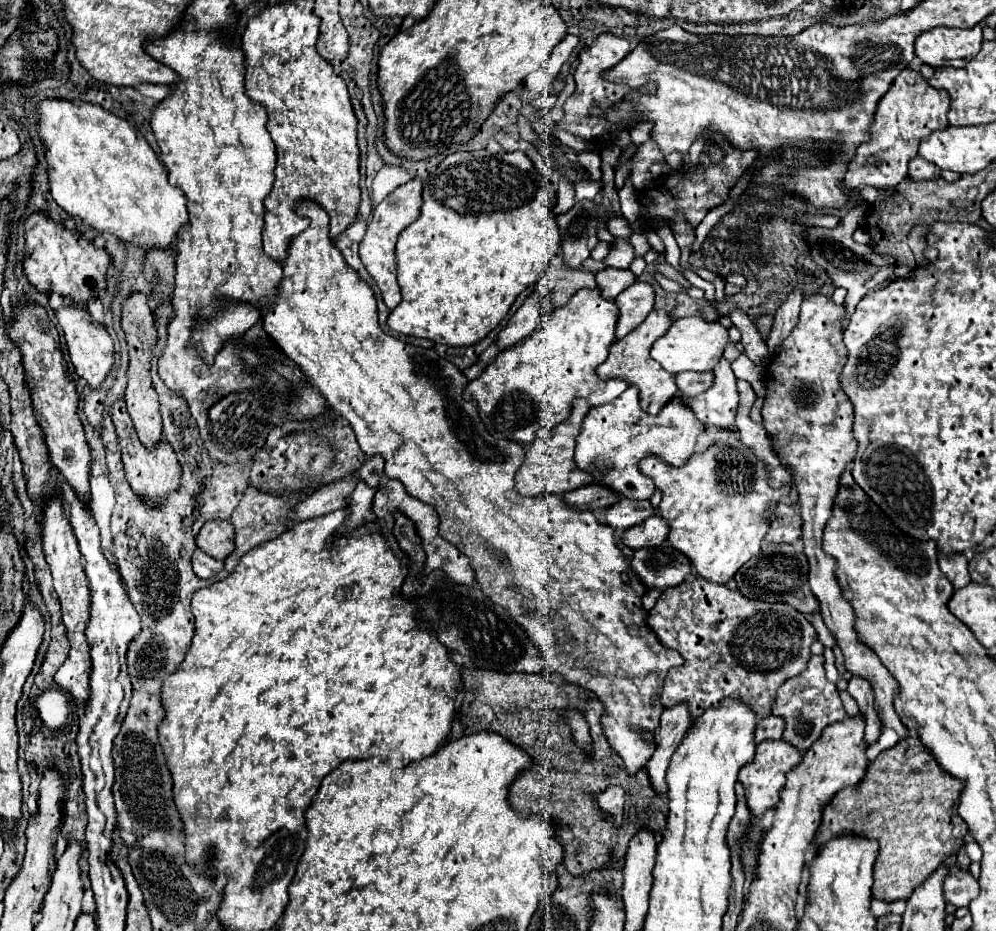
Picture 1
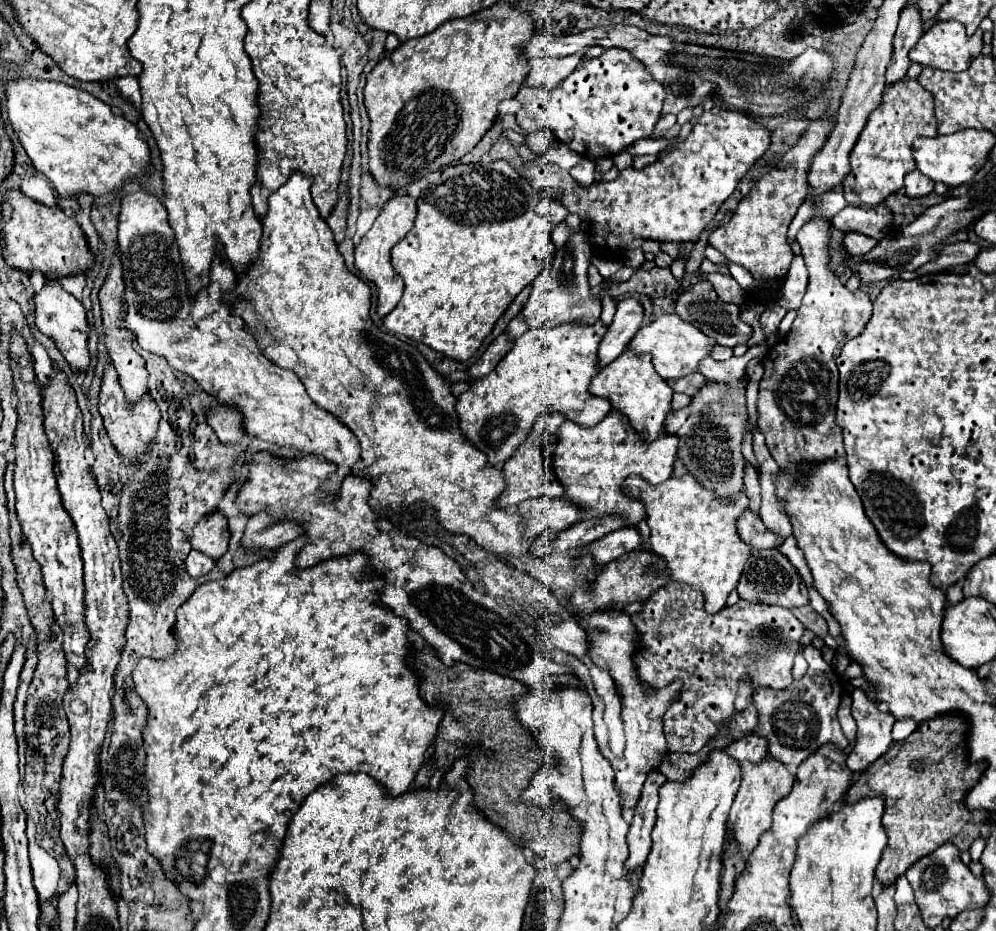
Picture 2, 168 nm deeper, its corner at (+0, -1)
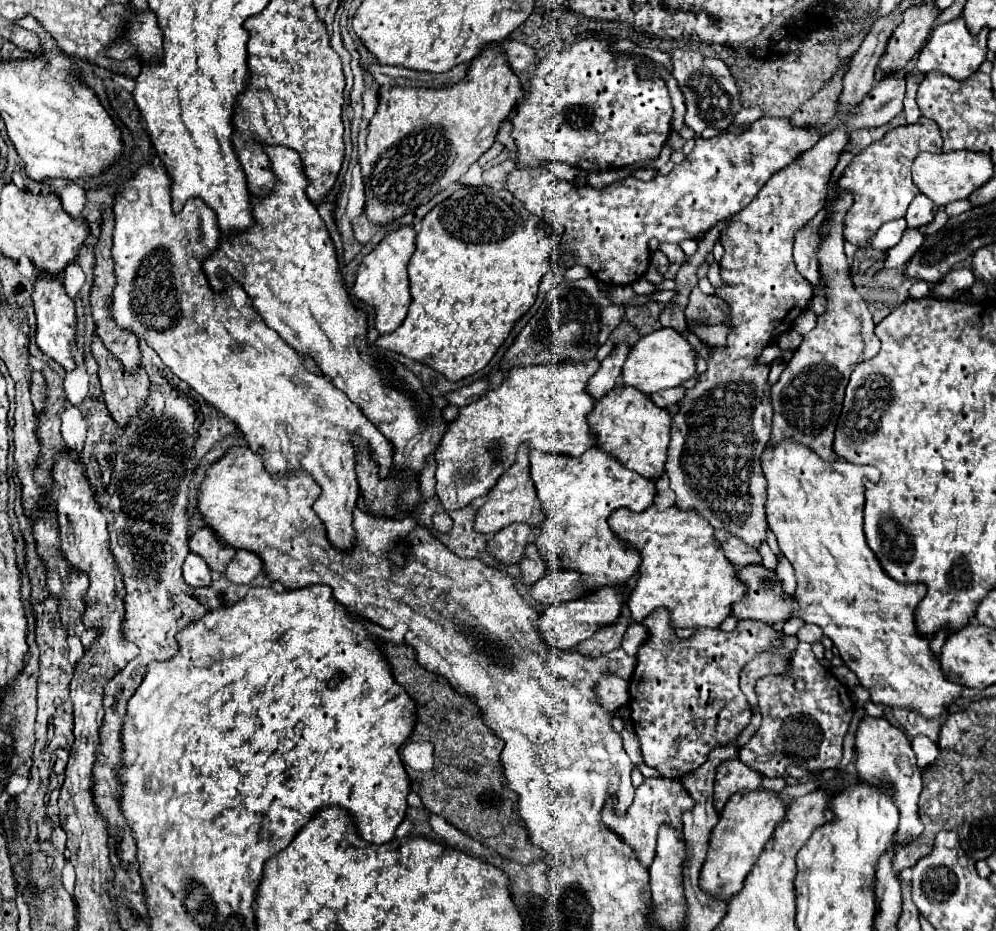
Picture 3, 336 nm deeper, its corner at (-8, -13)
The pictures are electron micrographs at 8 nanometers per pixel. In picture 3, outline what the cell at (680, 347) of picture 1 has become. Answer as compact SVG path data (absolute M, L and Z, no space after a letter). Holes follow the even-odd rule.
M659 328L643 336L627 354L621 372L621 384L633 386L645 394L659 392L665 388L681 386L685 380L695 376L695 350L683 334L677 334L673 328Z

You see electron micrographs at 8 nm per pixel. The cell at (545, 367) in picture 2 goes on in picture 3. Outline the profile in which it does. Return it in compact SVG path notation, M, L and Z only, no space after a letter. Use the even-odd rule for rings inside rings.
M597 360L547 368L513 368L497 390L491 390L477 402L461 408L459 416L449 424L435 450L435 490L443 508L447 512L461 510L471 500L485 496L491 486L495 486L501 472L515 462L515 454L521 444L529 444L529 450L571 458L577 458L589 450L595 444L595 438L589 430L587 414L595 402L587 396L585 386L597 368Z

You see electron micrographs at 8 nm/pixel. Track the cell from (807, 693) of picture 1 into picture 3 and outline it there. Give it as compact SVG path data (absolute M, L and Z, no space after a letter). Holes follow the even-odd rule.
M799 642L797 650L793 652L789 674L787 676L763 676L763 680L757 680L755 684L755 694L759 698L759 710L763 716L763 724L759 732L739 752L739 760L743 760L745 766L757 770L763 776L775 778L775 776L785 776L789 766L805 768L811 772L811 770L829 770L841 762L841 756L843 756L841 744L843 744L843 736L849 730L855 706L851 702L849 690L829 670L825 670L817 662L807 642ZM793 680L805 680L805 688L795 690Z

